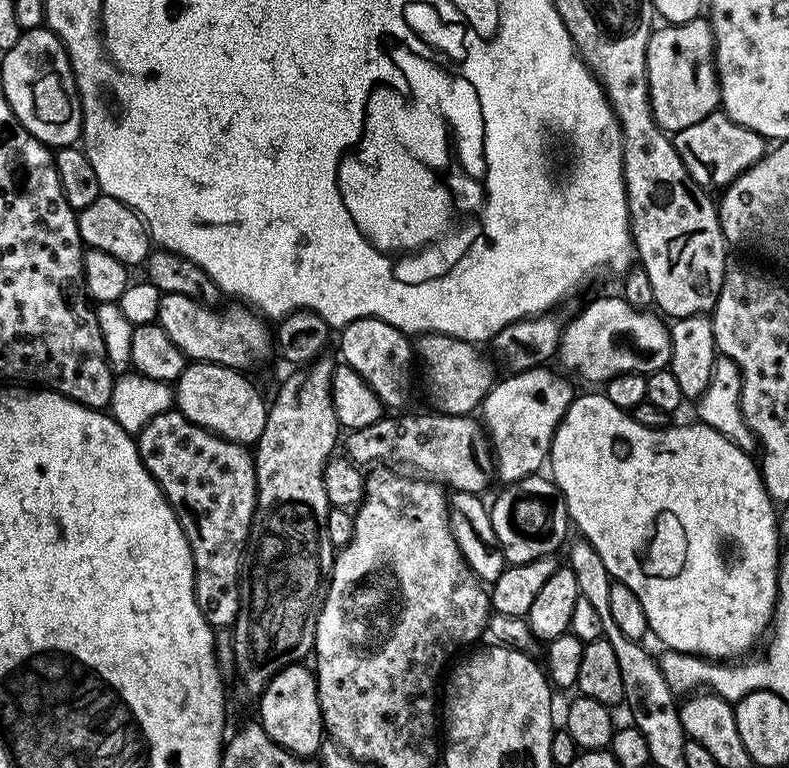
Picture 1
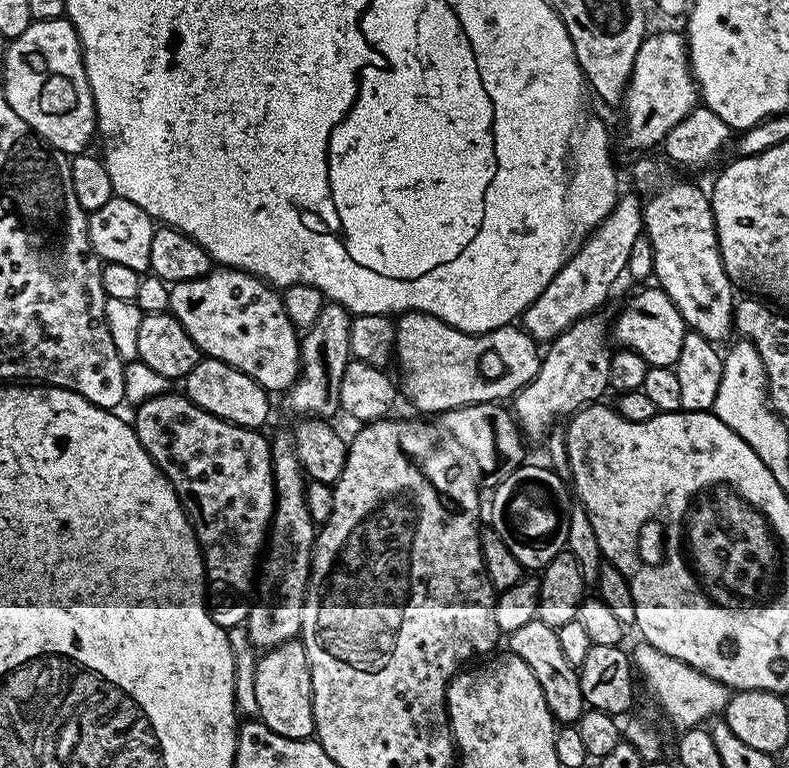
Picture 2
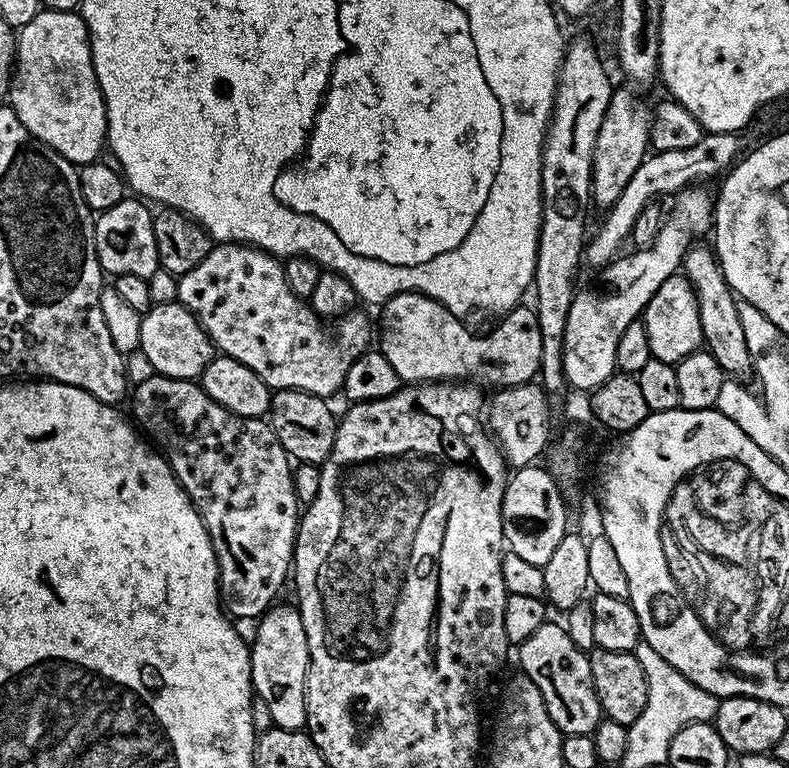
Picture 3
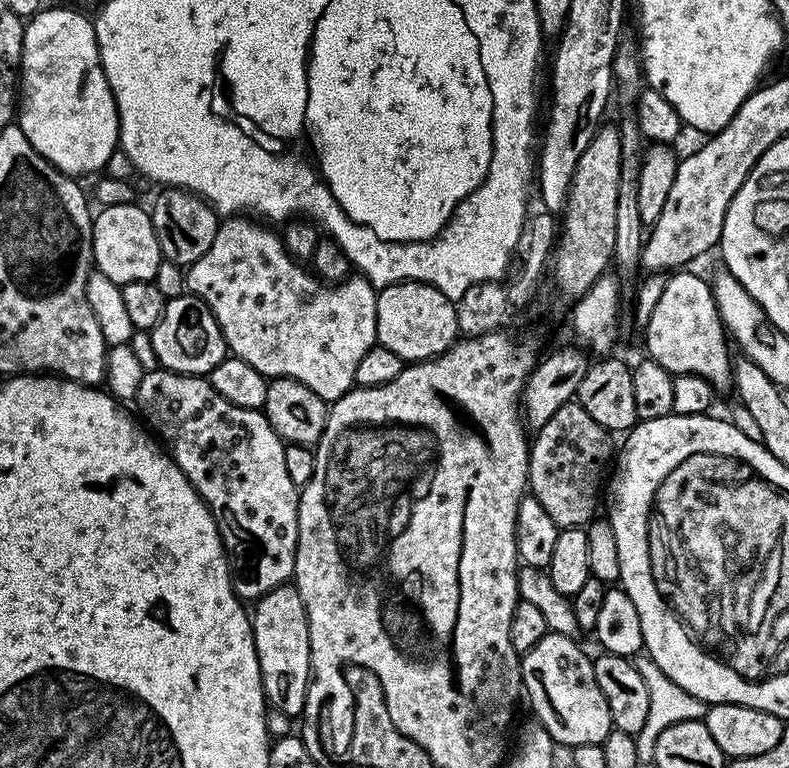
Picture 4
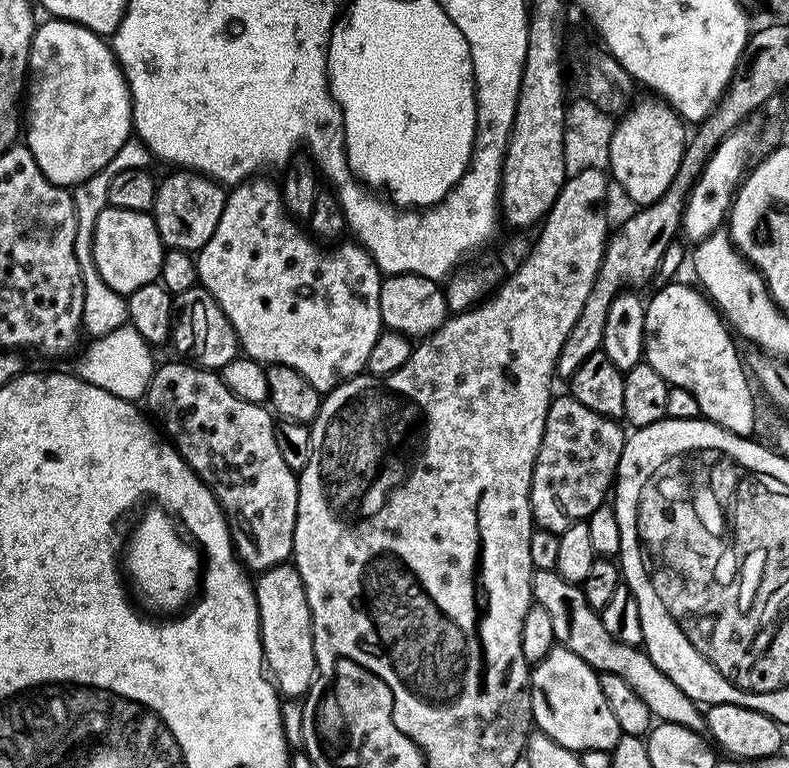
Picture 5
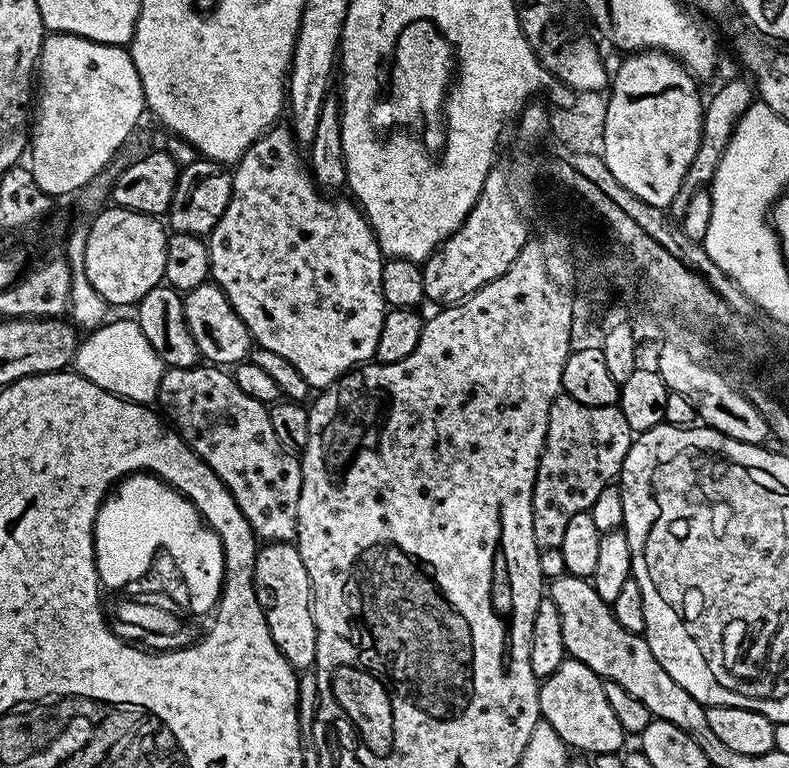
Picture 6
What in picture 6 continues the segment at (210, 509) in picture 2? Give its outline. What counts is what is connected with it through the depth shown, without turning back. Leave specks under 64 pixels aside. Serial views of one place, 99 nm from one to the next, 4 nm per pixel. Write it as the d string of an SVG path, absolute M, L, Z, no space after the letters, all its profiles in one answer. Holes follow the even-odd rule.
M195 366L188 369L168 368L160 383L158 404L164 407L165 413L163 412L163 415L170 421L171 427L175 428L185 442L192 447L194 454L198 454L198 458L202 458L206 462L206 466L210 466L210 470L214 470L214 474L218 474L218 478L224 483L230 495L232 495L232 501L236 503L236 509L240 511L243 523L251 528L253 537L257 541L259 539L264 540L263 542L295 541L296 527L298 526L298 498L302 490L300 460L293 453L287 452L282 446L282 442L278 442L278 437L274 434L274 426L270 426L268 408L259 404L254 398L250 398L250 394L242 394L242 390L238 390L235 379L229 373L227 376L224 372L227 371L220 366Z

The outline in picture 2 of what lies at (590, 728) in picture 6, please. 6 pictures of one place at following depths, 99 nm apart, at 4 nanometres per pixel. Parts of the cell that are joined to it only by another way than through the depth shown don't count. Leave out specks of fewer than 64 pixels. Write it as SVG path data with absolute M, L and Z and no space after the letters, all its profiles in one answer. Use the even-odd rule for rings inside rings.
M539 618L526 622L522 630L511 633L507 637L511 655L522 658L530 670L534 670L534 678L538 678L538 686L542 686L542 694L546 694L546 706L552 711L552 719L564 726L575 725L586 710L580 673L570 662L566 662L566 654L562 654L562 645L558 643L555 628L546 626Z

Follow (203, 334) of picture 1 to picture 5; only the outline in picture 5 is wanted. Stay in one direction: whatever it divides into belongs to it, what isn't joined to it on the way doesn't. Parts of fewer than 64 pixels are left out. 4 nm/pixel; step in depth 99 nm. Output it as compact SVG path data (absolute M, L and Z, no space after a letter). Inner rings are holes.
M249 178L242 184L237 184L227 193L226 199L224 201L224 209L222 210L222 218L218 218L218 230L214 230L214 238L210 238L210 242L206 242L206 246L202 246L200 251L195 253L196 257L196 279L198 281L199 287L205 288L208 293L213 296L218 302L218 306L222 306L222 310L226 314L226 318L234 326L236 331L236 339L238 341L239 347L242 349L243 355L248 356L252 360L259 360L261 364L267 366L270 364L281 364L282 366L290 366L294 370L298 370L298 374L302 374L309 380L319 392L322 394L327 394L332 391L333 388L337 388L342 381L348 380L352 376L359 376L368 367L368 359L370 358L370 350L374 350L374 342L379 338L382 325L380 322L380 307L378 306L378 294L380 293L380 282L382 279L382 273L380 267L372 261L372 256L366 251L365 248L360 247L359 243L351 242L352 244L344 244L345 242L340 242L335 245L332 249L333 252L327 252L327 247L321 246L297 221L291 214L288 213L288 208L284 204L284 198L279 187L276 188L268 180L260 180L261 178Z

